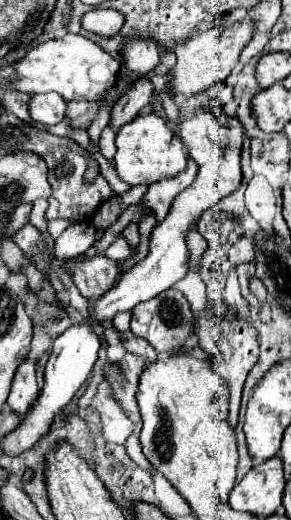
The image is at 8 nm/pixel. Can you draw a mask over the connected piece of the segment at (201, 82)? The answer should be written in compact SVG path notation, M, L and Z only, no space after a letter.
M244 19L244 21L232 23L232 25L234 27L230 31L230 35L224 35L224 33L218 35L216 29L210 29L210 31L204 31L200 35L192 37L190 41L186 41L186 43L182 43L174 49L174 53L178 57L176 67L172 69L174 93L196 95L196 93L212 87L214 83L228 79L238 69L240 55L242 55L244 47L250 43L250 39L254 35L254 29L256 29L256 23L250 21L250 19Z

